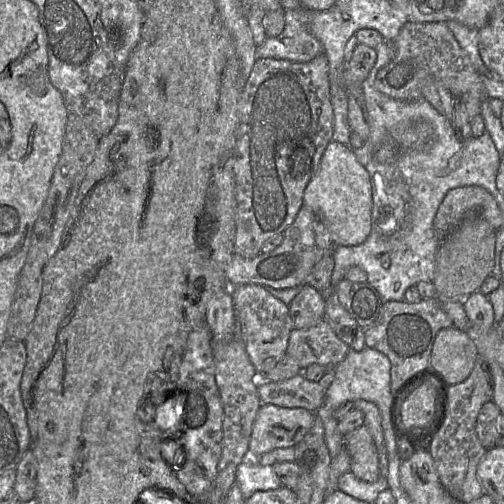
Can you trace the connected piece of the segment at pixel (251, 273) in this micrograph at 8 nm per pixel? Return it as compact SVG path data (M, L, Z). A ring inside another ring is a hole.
M305 205L300 208L295 220L283 234L282 243L270 252L261 252L253 258L245 258L234 253L226 269L226 279L230 288L241 284L260 284L284 289L307 284L314 265L326 253L332 253L336 248L324 223Z

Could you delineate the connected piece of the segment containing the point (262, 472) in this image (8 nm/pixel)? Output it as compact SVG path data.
M247 459L238 466L236 484L240 487L245 500L257 491L275 490L282 487L272 466L260 465L252 459Z

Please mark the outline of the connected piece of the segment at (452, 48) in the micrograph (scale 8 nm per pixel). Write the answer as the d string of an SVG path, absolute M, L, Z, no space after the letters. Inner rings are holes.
M407 22L393 41L394 58L378 71L374 80L374 87L380 92L399 101L418 101L424 98L420 81L433 77L442 82L454 97L469 94L481 102L489 99L470 57L461 48L446 22Z

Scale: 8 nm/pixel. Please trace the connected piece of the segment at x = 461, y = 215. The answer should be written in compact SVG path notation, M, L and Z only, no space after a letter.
M472 185L449 190L433 222L439 242L474 214L486 219L495 231L498 231L502 225L501 210L495 198L485 188Z

